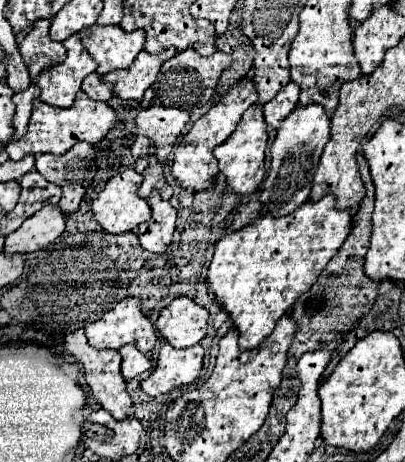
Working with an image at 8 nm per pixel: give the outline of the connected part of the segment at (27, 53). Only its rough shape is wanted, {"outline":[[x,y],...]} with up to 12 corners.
{"outline":[[38,20],[20,44],[30,78],[50,62],[66,58],[64,46],[50,40],[50,20]]}

